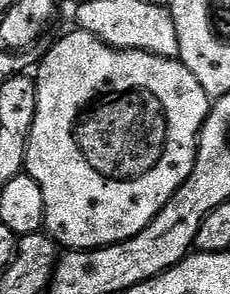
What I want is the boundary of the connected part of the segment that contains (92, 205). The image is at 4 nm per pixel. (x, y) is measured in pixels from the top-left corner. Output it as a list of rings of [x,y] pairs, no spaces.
[[[74,29],[72,33],[63,35],[46,54],[40,55],[39,65],[35,70],[37,107],[25,148],[24,173],[31,175],[39,186],[43,226],[48,237],[66,251],[98,250],[100,246],[110,246],[143,232],[143,228],[151,224],[151,220],[167,205],[171,196],[175,196],[187,176],[191,176],[193,161],[197,159],[197,137],[201,135],[201,126],[209,115],[211,99],[207,92],[203,92],[199,80],[195,80],[195,76],[191,76],[188,68],[177,58],[164,58],[142,50],[116,50],[114,46],[100,42],[86,30]]]

